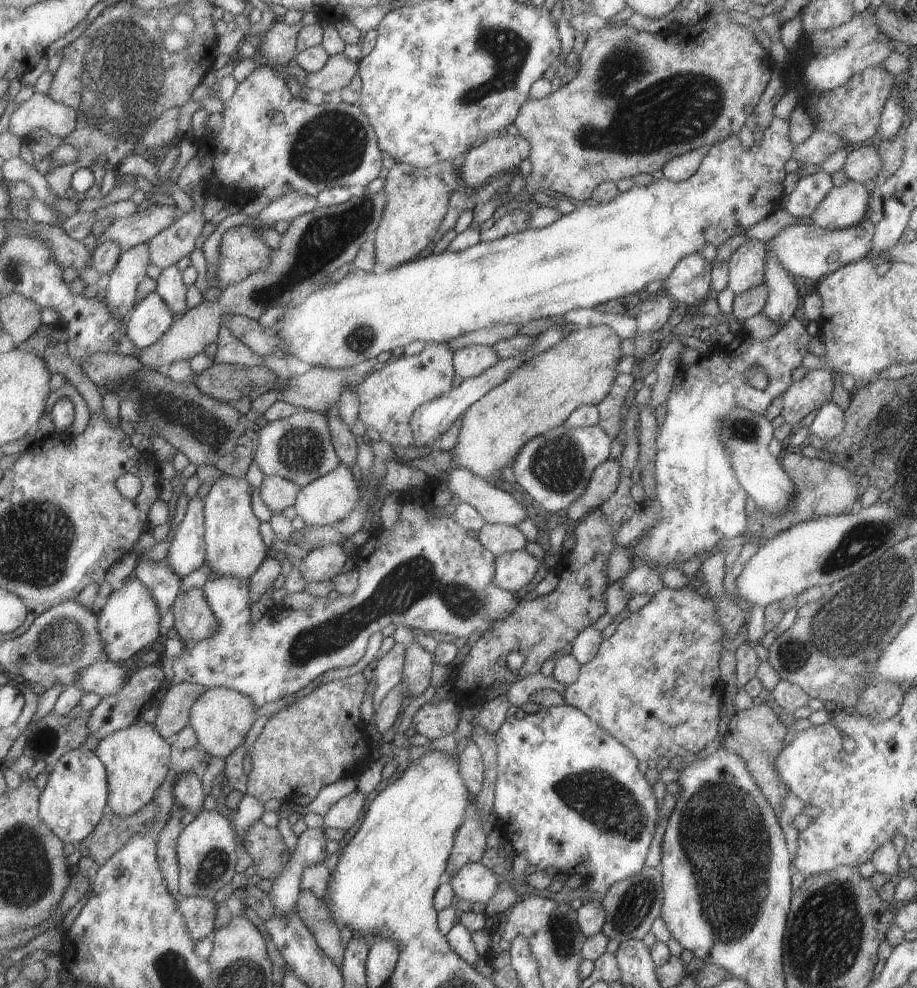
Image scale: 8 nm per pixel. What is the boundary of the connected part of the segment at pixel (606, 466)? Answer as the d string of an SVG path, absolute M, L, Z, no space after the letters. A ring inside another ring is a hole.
M605 460L593 470L583 494L566 510L569 521L579 520L587 510L596 508L607 500L619 482L618 460Z

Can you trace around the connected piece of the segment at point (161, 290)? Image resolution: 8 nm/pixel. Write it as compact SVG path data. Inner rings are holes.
M173 264L162 268L156 278L156 293L172 314L183 312L186 308L185 291L187 286L181 280L181 273L182 271L177 268L177 264Z

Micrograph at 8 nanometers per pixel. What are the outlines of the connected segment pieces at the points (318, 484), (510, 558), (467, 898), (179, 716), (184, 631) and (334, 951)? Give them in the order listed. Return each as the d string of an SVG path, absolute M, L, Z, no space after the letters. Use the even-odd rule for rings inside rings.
M343 464L337 465L331 472L321 475L317 480L300 487L297 498L292 506L296 515L303 520L307 526L322 526L333 524L343 520L347 514L355 508L355 502L359 500L359 486L353 479L349 468Z
M525 549L509 551L494 557L493 584L501 590L517 593L533 579L542 561L536 560Z
M472 861L461 866L455 874L445 879L455 893L456 902L460 906L468 903L486 904L491 900L497 888L497 880L491 870L487 870L483 863Z
M180 682L170 685L159 704L152 723L155 730L166 740L177 734L189 722L191 704L205 692L205 686Z
M201 587L179 592L172 604L173 627L183 641L201 640L217 632L217 620L203 598Z
M302 889L298 894L294 911L309 932L313 934L317 946L323 951L323 954L337 966L341 968L343 962L344 945L339 936L331 912L327 905L311 894L307 889Z

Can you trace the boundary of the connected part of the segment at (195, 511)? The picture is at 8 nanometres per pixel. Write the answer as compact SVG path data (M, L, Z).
M203 498L188 500L165 560L180 579L197 570L205 561Z

